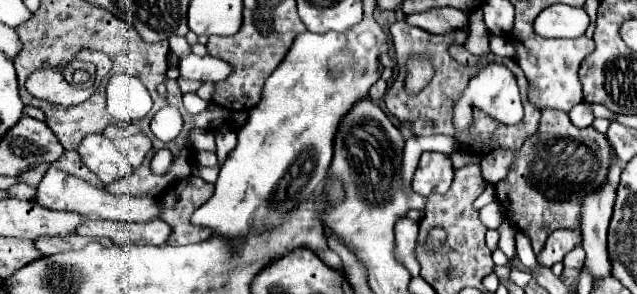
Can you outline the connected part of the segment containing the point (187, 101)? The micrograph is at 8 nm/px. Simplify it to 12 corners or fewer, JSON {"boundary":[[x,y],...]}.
{"boundary":[[195,92],[183,94],[183,104],[189,114],[199,114],[209,106]]}

